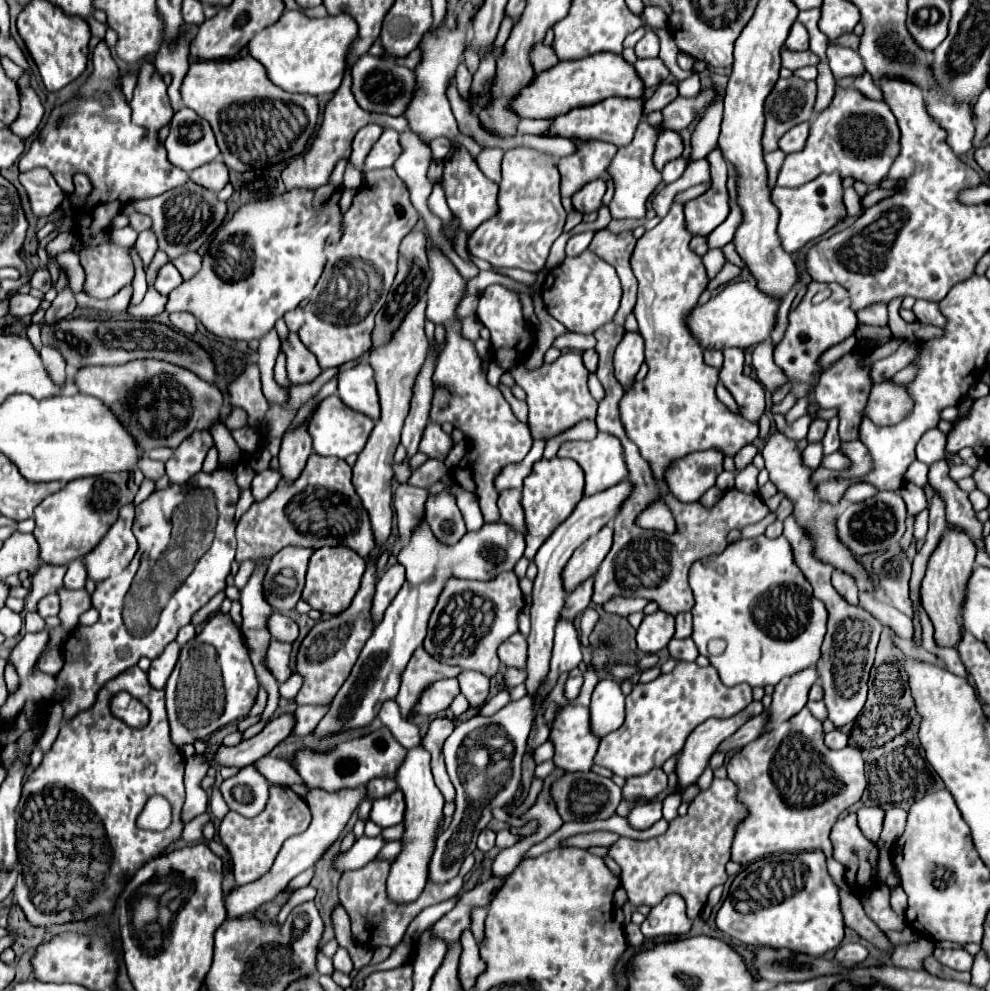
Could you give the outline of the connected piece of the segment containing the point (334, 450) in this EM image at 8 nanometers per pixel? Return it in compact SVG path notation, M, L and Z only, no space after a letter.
M336 394L328 396L320 402L318 412L312 416L312 422L308 426L308 432L314 440L314 452L320 456L336 456L336 458L346 458L350 454L360 454L362 448L366 446L366 440L374 428L374 420L368 416L354 412L348 408Z

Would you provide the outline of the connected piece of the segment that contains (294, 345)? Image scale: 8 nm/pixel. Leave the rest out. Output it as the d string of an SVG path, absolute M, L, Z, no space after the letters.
M290 332L288 338L280 340L280 350L286 354L286 368L292 384L308 384L322 372L314 354L300 342L298 334Z

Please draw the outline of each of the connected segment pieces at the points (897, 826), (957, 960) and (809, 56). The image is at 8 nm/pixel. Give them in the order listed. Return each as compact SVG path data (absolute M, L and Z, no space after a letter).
M890 806L886 810L886 818L884 818L884 830L882 830L882 840L884 842L894 842L898 840L898 836L902 836L906 826L906 812L900 806Z
M936 948L934 958L954 970L970 970L972 968L972 956L966 950L944 950Z
M786 46L782 48L782 66L788 70L798 70L804 66L816 66L818 56L810 50L806 52L786 52Z

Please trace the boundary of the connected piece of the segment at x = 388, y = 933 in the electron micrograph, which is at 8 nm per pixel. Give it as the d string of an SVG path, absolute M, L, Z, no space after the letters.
M468 856L462 864L462 870L460 874L450 880L448 884L426 884L422 896L412 902L412 904L406 904L406 906L396 906L388 900L386 896L386 876L388 876L388 870L390 870L390 862L378 862L378 860L372 860L368 862L364 868L360 870L352 870L352 872L346 872L342 874L342 880L338 884L338 890L340 890L340 902L342 906L348 910L350 918L352 918L352 934L356 938L356 942L360 944L366 944L368 948L376 948L376 946L396 946L408 924L416 918L416 914L420 914L424 908L428 906L434 906L434 904L440 904L440 902L446 902L450 900L452 896L456 896L464 884L464 874L468 870L472 870L474 866L474 858Z

